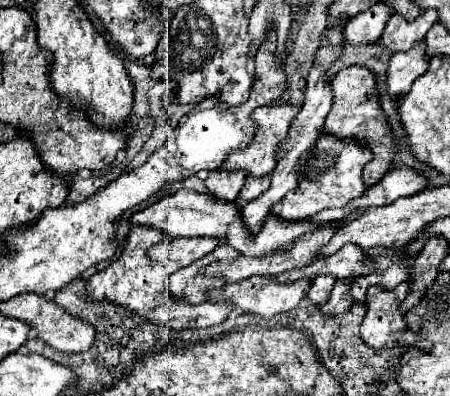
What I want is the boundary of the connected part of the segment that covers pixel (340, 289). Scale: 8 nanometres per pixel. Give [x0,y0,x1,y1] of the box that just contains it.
[321,277,355,315]

